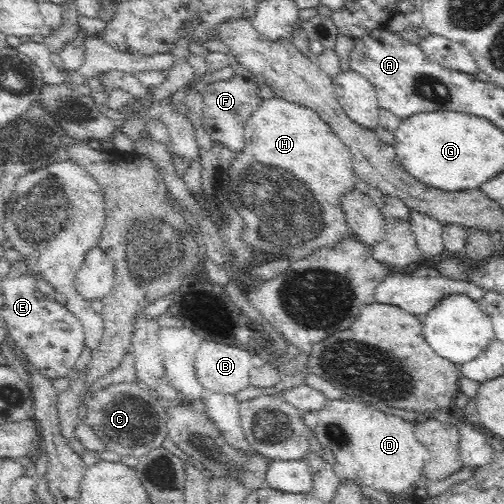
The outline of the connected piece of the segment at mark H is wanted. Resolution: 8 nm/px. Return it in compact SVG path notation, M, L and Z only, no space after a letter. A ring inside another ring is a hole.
M277 97L270 98L270 100L264 100L256 110L252 110L250 118L248 118L244 125L244 136L244 148L242 148L238 156L232 160L230 168L228 168L228 183L224 187L224 196L232 201L234 209L236 209L236 212L242 217L242 221L244 221L242 232L240 232L242 241L252 247L253 250L256 250L257 254L261 256L263 260L282 258L294 261L296 259L305 259L318 249L331 249L332 247L338 246L338 244L346 238L349 232L340 199L344 193L355 189L354 184L356 184L357 179L351 154L346 148L346 145L312 109Z

